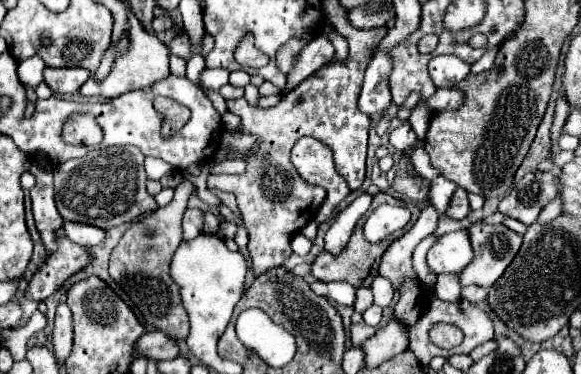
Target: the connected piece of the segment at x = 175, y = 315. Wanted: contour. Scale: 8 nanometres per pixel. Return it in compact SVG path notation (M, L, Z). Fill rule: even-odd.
M183 181L175 189L175 197L167 207L159 207L157 211L149 213L145 219L133 223L117 247L113 249L113 257L109 261L109 275L113 281L121 285L121 289L129 295L129 299L135 303L135 307L141 311L147 325L155 327L157 331L163 331L169 339L179 341L189 335L189 317L181 305L179 287L169 275L169 261L183 241L181 231L181 217L187 209L187 201L193 193L193 185L189 181Z

